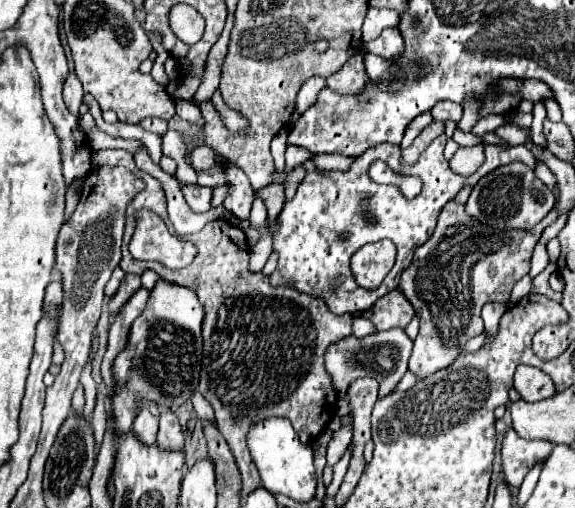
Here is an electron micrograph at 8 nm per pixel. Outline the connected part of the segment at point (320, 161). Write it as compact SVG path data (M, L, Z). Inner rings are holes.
M314 154L310 160L314 162L316 168L322 168L322 170L348 170L348 166L352 164L352 158L344 160L344 156L338 156L338 154L332 154L332 156Z

